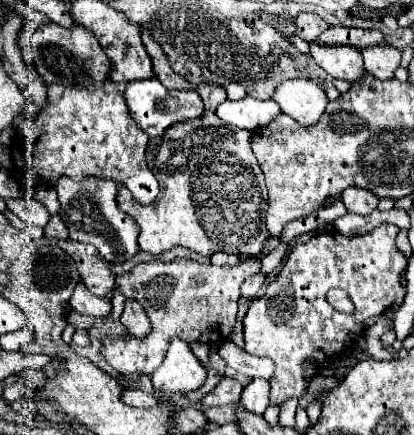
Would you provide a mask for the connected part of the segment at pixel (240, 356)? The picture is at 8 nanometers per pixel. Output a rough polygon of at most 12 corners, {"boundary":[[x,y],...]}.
{"boundary":[[233,345],[219,347],[219,357],[249,379],[269,379],[273,361]]}

